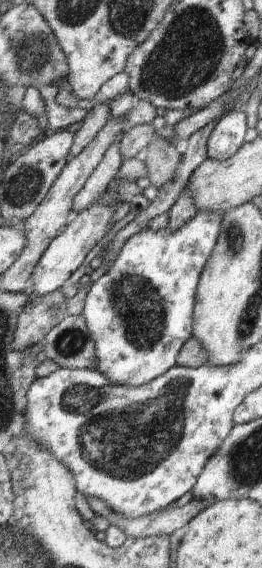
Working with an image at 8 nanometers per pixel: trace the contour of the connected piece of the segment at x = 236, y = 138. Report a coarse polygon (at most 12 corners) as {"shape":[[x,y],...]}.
{"shape":[[227,112],[207,139],[207,158],[226,161],[244,143],[246,116]]}

